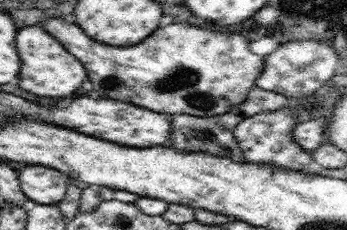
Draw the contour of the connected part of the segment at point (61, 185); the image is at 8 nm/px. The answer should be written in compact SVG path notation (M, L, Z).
M28 165L19 172L19 184L30 203L57 204L72 182L66 174L43 165Z

